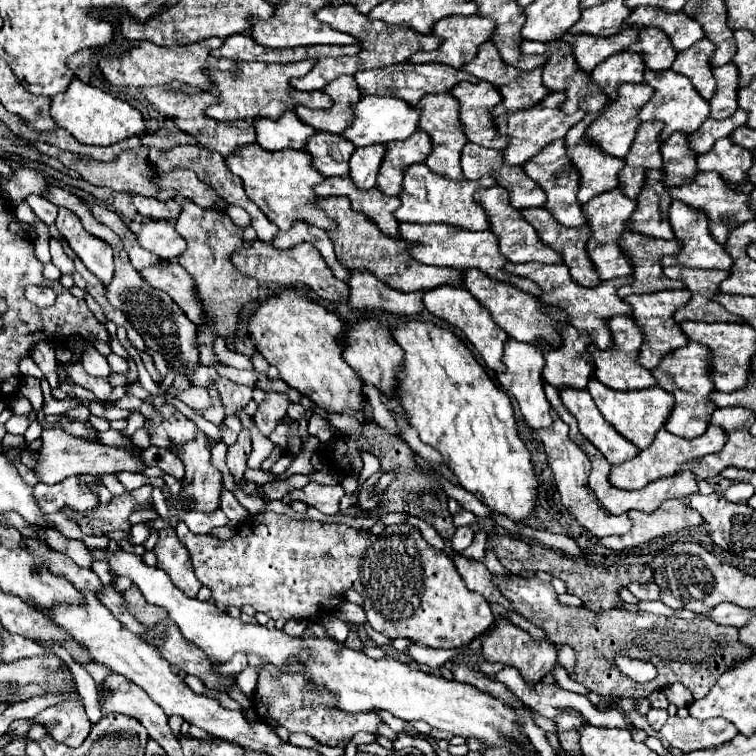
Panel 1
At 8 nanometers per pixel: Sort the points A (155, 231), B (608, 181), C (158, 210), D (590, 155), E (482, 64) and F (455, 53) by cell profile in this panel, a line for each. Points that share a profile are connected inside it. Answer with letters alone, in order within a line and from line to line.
A
B D
C
E
F

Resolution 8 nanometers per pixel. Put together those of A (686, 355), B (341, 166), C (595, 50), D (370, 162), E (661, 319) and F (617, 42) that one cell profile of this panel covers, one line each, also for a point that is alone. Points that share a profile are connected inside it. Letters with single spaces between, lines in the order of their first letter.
A
B
C F
D
E

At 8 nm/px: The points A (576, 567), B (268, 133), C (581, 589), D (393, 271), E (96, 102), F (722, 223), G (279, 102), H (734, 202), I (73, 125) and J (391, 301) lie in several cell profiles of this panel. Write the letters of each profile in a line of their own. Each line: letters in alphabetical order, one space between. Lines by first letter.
A C
B
D
E I
F H
G
J

